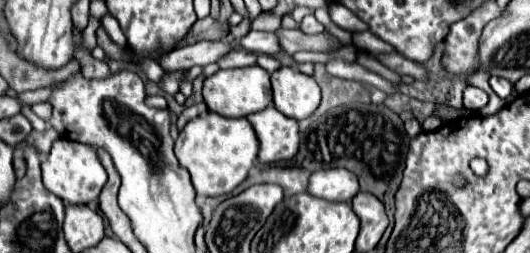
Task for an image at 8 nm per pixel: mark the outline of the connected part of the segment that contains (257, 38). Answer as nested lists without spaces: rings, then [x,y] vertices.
[[[249,31],[241,43],[239,43],[245,51],[251,53],[267,53],[267,55],[275,55],[281,51],[281,45],[277,45],[277,35],[275,33],[267,33],[267,31]]]

